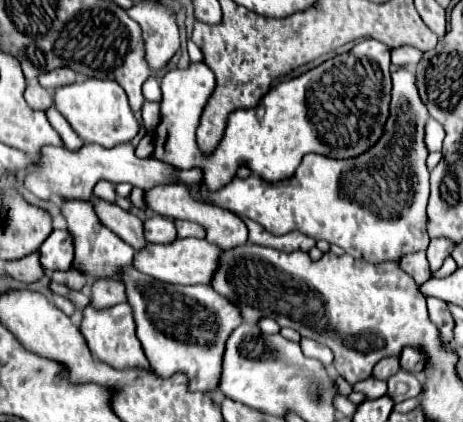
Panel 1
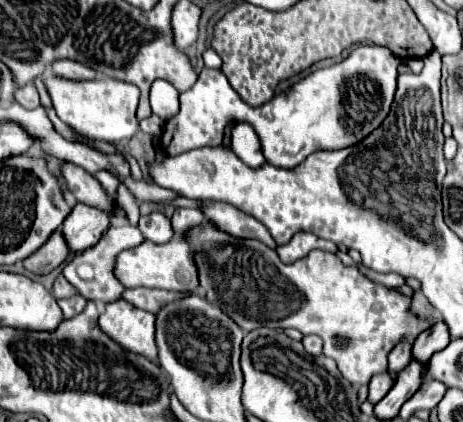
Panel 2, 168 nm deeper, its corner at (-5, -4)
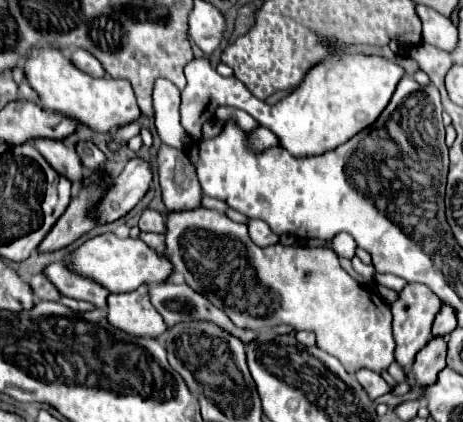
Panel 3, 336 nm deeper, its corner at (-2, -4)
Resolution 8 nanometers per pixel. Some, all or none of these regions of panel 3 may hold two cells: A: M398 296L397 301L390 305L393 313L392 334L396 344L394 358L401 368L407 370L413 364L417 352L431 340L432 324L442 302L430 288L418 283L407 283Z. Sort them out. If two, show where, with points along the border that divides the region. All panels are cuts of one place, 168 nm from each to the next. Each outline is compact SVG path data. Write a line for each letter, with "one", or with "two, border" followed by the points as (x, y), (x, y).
A: one

